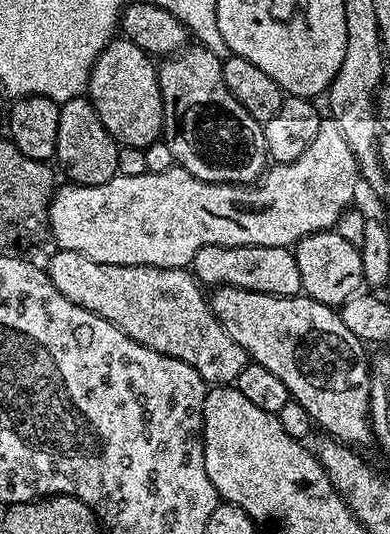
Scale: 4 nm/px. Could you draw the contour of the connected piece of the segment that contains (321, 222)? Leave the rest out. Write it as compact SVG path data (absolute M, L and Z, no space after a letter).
M323 117L320 124L320 132L316 132L316 140L304 148L303 154L294 162L279 162L271 165L266 173L253 184L235 184L229 186L223 182L205 182L196 180L196 176L189 174L187 170L175 164L168 172L159 174L144 173L140 176L124 176L117 173L112 180L95 186L80 186L77 184L59 185L50 200L48 211L48 231L54 237L54 246L59 250L68 252L80 252L80 256L88 256L88 260L96 260L100 264L120 264L121 266L155 266L156 268L172 268L180 270L189 267L193 263L196 252L205 246L285 246L293 247L302 238L312 236L321 230L334 230L343 214L355 205L354 197L360 187L360 175L356 156L352 156L352 148L348 148L348 140L344 140L344 132L340 132L340 124L332 117Z

